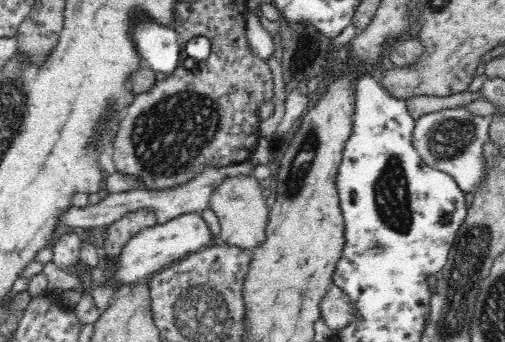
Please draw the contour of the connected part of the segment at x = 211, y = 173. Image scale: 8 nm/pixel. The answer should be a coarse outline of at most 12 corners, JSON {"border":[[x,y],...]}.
{"border":[[255,161],[208,168],[174,189],[111,193],[68,205],[60,225],[106,227],[148,210],[158,223],[202,212],[228,178],[253,176]]}

